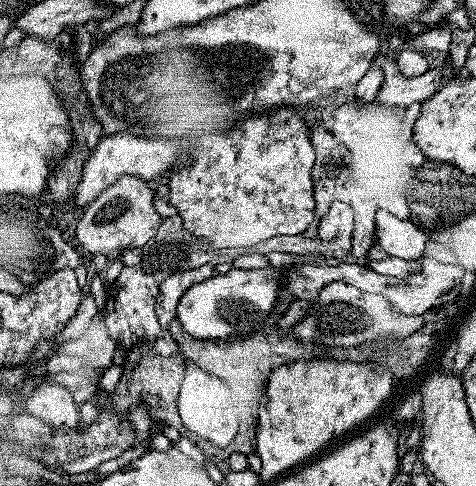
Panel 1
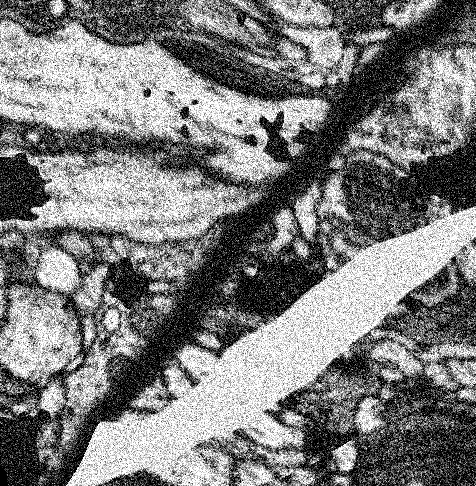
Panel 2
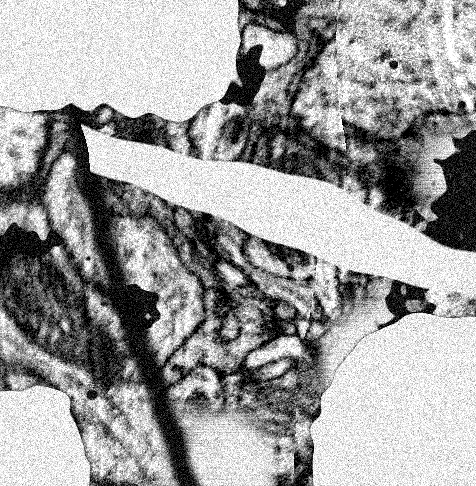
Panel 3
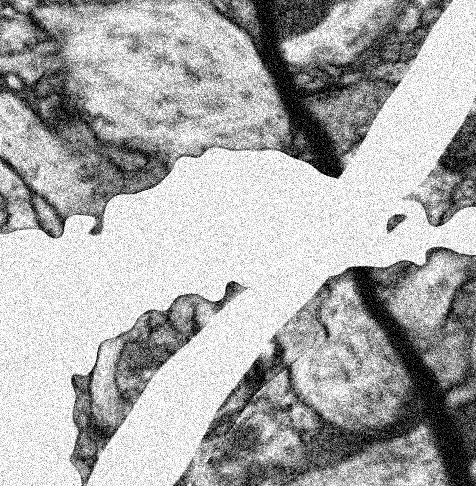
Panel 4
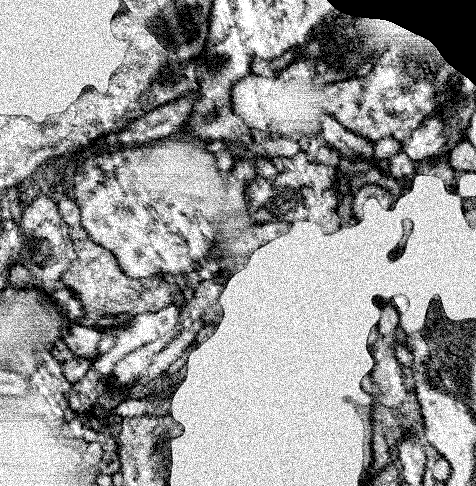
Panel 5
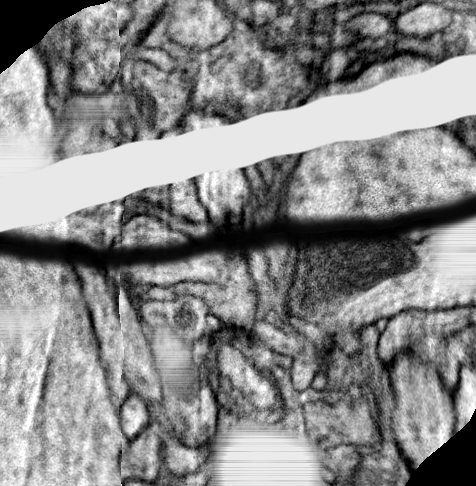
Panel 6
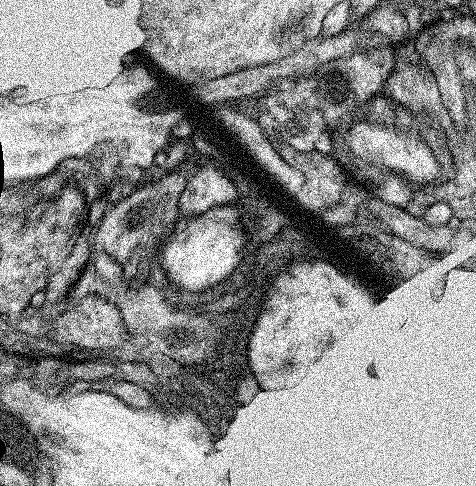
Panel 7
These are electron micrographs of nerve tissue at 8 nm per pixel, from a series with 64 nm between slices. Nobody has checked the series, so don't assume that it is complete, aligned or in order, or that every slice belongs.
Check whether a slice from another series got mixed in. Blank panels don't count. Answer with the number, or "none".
2

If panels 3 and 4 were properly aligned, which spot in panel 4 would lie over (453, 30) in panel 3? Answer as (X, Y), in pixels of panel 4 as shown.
(129, 64)

